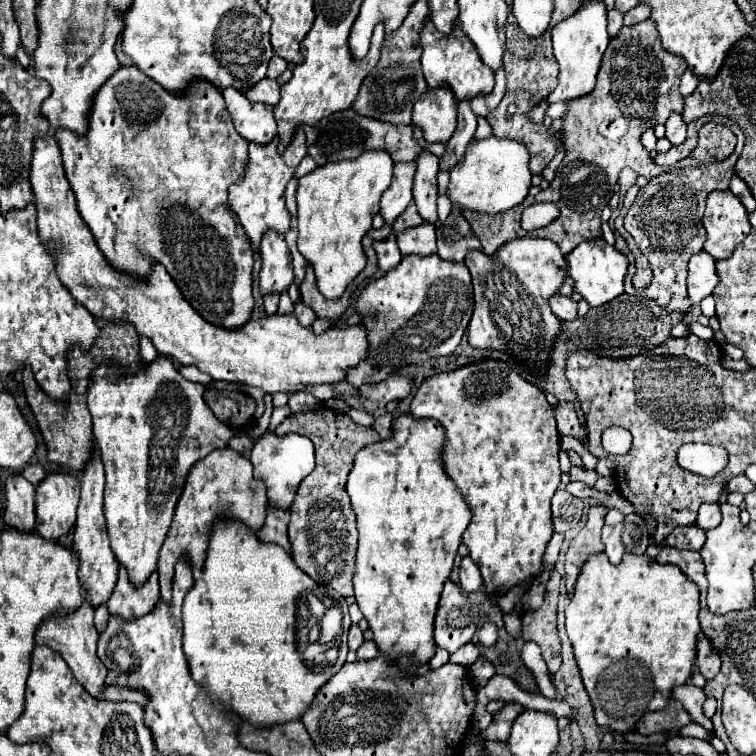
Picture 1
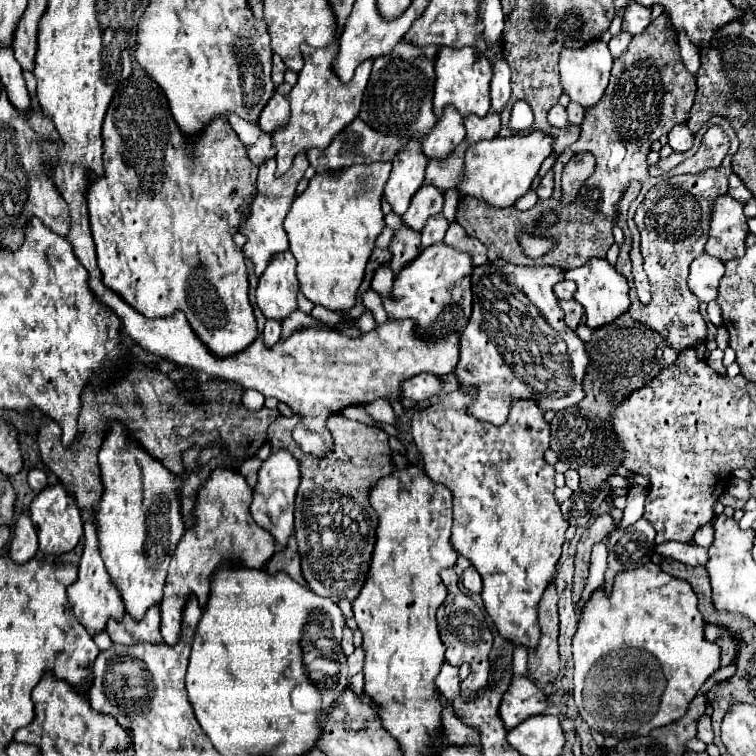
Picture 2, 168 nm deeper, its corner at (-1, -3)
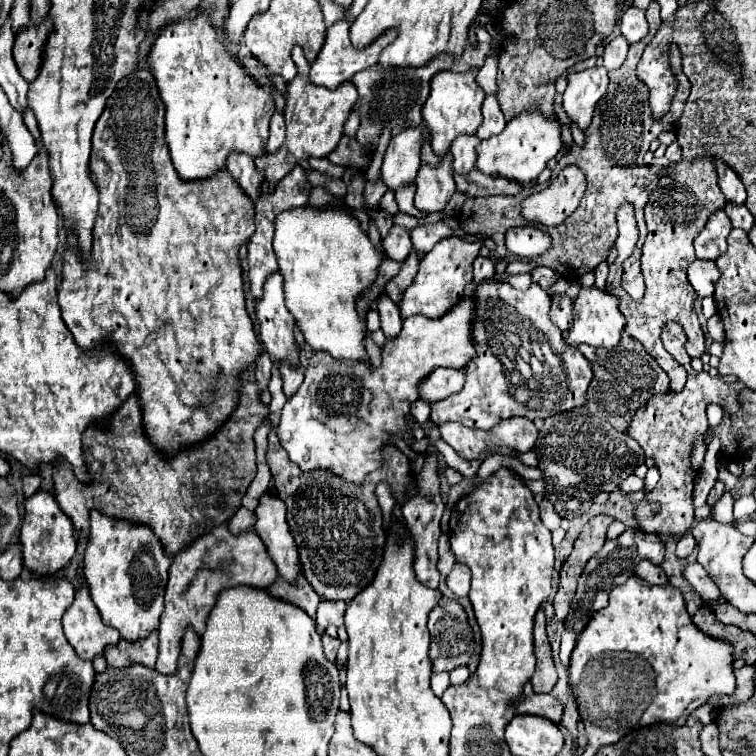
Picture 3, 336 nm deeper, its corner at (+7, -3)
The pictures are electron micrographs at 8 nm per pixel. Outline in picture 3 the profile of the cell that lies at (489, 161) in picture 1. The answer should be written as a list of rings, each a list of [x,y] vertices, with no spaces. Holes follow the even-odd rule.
[[[526,110],[512,118],[500,134],[480,142],[476,168],[484,174],[500,174],[508,180],[516,180],[522,184],[536,180],[538,174],[546,168],[548,160],[552,160],[560,152],[560,132],[562,130],[558,118],[546,118],[540,110]]]

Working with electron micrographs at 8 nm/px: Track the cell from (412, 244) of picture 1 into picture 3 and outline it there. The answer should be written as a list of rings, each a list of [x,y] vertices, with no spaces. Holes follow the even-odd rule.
[[[444,222],[416,226],[412,230],[412,244],[418,252],[428,252],[434,248],[436,242],[440,242],[442,238],[450,238],[450,236],[452,236],[452,228]]]

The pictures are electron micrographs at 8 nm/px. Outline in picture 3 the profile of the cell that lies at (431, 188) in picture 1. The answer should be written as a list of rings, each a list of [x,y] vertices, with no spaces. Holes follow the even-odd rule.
[[[392,226],[388,236],[382,240],[382,246],[384,246],[386,258],[402,262],[406,258],[406,254],[410,254],[410,250],[412,250],[410,234],[398,226]]]

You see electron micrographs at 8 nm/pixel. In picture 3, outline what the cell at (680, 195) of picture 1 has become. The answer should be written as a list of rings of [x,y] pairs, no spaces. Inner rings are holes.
[[[704,156],[696,162],[682,160],[678,164],[671,164],[665,157],[652,160],[649,165],[652,172],[656,174],[663,168],[670,168],[670,172],[658,180],[658,186],[652,190],[650,200],[644,208],[646,224],[648,224],[648,236],[646,236],[646,242],[642,248],[642,274],[644,274],[644,282],[646,282],[644,298],[638,302],[632,300],[620,283],[622,262],[634,252],[636,242],[638,242],[638,226],[636,226],[634,210],[630,204],[626,204],[618,210],[618,228],[620,228],[620,236],[616,240],[618,256],[616,256],[614,264],[609,266],[606,282],[606,290],[620,298],[620,312],[626,318],[626,328],[624,328],[626,334],[630,334],[638,342],[642,342],[644,350],[668,374],[672,392],[682,392],[682,388],[686,384],[686,370],[670,354],[666,354],[662,340],[660,340],[662,326],[668,320],[678,320],[684,326],[686,336],[688,336],[688,342],[686,342],[688,354],[692,358],[700,358],[704,354],[704,332],[702,332],[698,316],[694,312],[694,302],[696,302],[698,294],[690,286],[690,282],[686,278],[686,270],[688,270],[690,262],[696,260],[694,246],[692,246],[694,238],[704,230],[708,216],[714,214],[716,210],[722,210],[726,204],[726,198],[716,182],[718,176],[714,172],[714,164],[710,160],[712,160],[712,156]]]

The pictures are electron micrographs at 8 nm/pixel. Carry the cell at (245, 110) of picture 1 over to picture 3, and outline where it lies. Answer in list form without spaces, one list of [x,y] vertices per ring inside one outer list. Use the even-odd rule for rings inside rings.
[[[234,152],[234,154],[230,154],[226,166],[228,166],[230,176],[234,176],[234,182],[238,182],[242,186],[244,194],[252,202],[256,202],[260,198],[260,186],[264,182],[264,174],[260,170],[256,170],[254,158]]]

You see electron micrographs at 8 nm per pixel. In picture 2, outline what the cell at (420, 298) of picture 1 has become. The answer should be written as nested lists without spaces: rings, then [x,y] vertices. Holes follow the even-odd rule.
[[[442,242],[424,248],[396,276],[390,296],[380,296],[388,318],[412,318],[416,336],[426,342],[438,342],[466,328],[472,314],[472,258]]]

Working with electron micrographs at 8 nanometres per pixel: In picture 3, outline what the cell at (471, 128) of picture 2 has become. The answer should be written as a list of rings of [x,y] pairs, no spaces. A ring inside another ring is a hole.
[[[458,136],[452,146],[450,146],[450,154],[452,154],[452,170],[458,174],[468,174],[474,170],[474,162],[476,162],[476,146],[480,144],[480,140],[476,136]]]

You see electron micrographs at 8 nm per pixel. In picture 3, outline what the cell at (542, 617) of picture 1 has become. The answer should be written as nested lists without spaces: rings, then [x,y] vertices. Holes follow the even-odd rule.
[[[542,610],[536,614],[534,624],[534,652],[536,652],[536,672],[532,676],[534,692],[550,692],[558,680],[558,674],[552,662],[550,642],[546,636],[546,618]]]

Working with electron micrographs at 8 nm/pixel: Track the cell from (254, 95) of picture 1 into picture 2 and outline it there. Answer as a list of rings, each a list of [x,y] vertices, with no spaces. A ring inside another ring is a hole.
[[[274,92],[272,98],[270,98],[270,102],[262,110],[262,116],[260,116],[262,122],[258,122],[258,126],[262,130],[266,130],[268,134],[272,134],[278,126],[286,124],[288,116],[290,116],[290,104],[288,104],[288,100],[280,92]]]

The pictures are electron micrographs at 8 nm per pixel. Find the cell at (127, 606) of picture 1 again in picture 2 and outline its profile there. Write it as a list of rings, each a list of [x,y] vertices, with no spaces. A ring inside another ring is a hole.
[[[158,604],[150,606],[142,620],[130,618],[128,612],[124,612],[122,620],[110,618],[110,622],[106,624],[106,630],[108,630],[112,642],[120,642],[120,644],[134,644],[138,640],[162,642],[162,636],[160,636],[160,606]]]

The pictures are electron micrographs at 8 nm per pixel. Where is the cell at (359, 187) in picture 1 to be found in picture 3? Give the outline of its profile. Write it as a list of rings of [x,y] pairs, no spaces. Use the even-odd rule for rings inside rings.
[[[340,204],[326,210],[312,206],[286,210],[276,220],[274,252],[284,278],[286,308],[296,318],[306,344],[314,352],[328,352],[332,358],[370,364],[364,348],[368,336],[366,316],[358,314],[356,302],[376,280],[384,254],[372,246],[370,238],[360,230],[358,220]]]

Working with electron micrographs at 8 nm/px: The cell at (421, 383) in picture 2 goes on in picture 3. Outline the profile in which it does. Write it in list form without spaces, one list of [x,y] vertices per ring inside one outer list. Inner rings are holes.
[[[436,368],[422,384],[420,384],[420,398],[426,402],[436,402],[448,398],[462,390],[466,382],[466,370],[452,370],[452,368]]]

